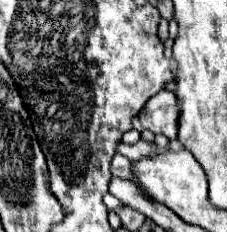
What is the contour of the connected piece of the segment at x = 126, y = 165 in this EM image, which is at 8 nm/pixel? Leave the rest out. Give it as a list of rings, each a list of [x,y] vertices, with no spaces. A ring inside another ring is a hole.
[[[115,154],[113,156],[113,162],[111,162],[111,174],[115,176],[115,178],[127,178],[127,180],[131,180],[131,182],[135,182],[137,186],[139,186],[139,182],[135,180],[135,176],[133,176],[133,172],[131,172],[131,160],[127,160],[125,156],[121,156],[121,154]]]

